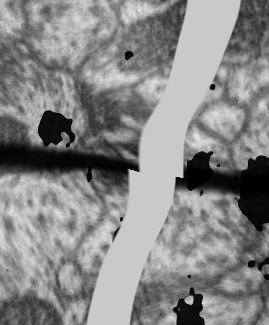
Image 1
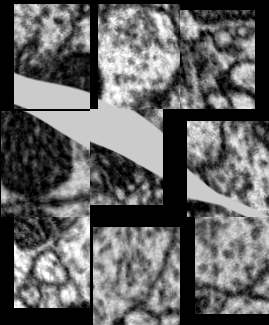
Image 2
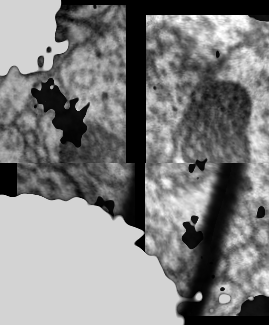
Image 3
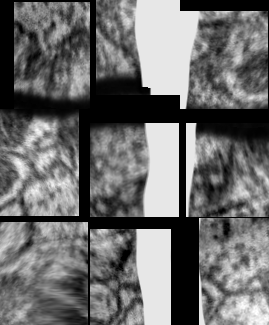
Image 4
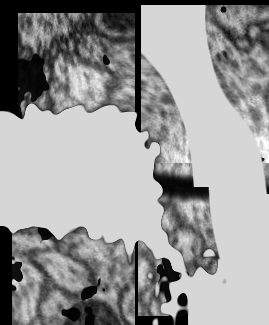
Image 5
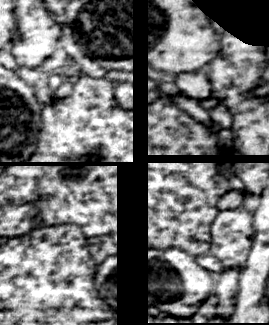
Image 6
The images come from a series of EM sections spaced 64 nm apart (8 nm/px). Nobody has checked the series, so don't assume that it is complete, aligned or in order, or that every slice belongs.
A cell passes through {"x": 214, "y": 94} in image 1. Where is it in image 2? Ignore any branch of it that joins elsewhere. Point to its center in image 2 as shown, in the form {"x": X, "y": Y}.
{"x": 222, "y": 39}

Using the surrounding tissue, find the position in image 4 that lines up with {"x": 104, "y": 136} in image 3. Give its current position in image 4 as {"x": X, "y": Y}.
{"x": 20, "y": 291}

